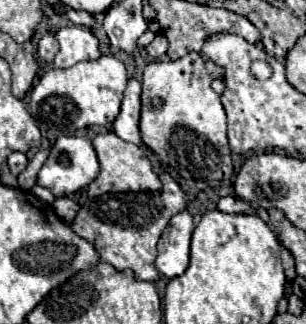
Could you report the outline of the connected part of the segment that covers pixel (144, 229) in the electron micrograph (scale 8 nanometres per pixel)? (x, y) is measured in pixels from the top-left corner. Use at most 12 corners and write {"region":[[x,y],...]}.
{"region":[[144,152],[158,192],[90,198],[72,230],[116,270],[158,280],[156,242],[188,208],[182,188]]}

